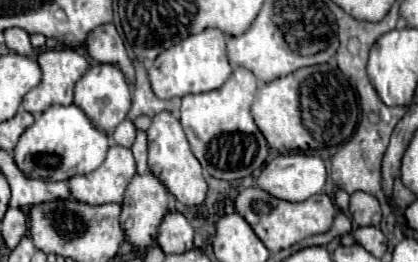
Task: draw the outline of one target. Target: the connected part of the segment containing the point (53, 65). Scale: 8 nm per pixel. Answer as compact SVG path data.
M73 48L47 50L37 56L43 80L37 88L27 92L23 98L23 108L33 116L43 114L49 106L69 106L73 104L75 82L87 72L89 62L83 54Z

